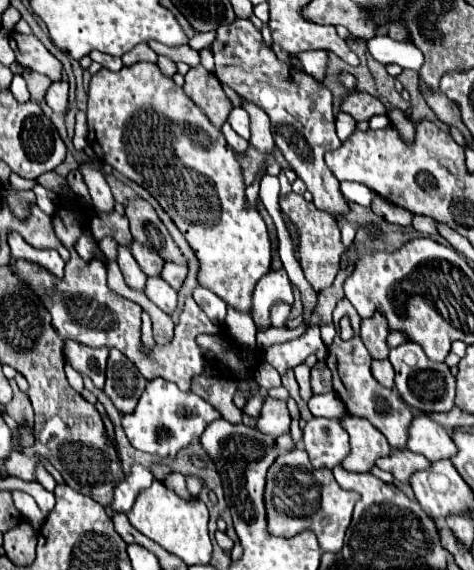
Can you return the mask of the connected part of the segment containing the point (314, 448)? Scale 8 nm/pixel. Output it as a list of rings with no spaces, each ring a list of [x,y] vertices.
[[[313,417],[303,429],[305,451],[309,453],[311,465],[319,467],[337,467],[351,453],[349,435],[343,425],[335,419]]]

